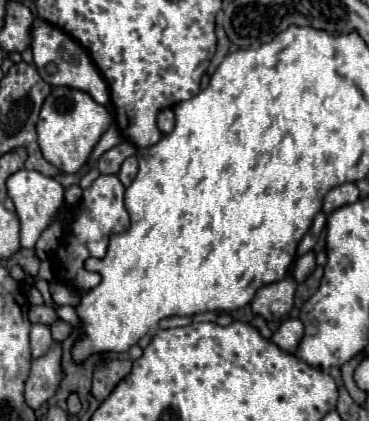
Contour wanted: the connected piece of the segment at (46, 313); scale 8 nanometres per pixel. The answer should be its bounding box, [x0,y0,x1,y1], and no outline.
[28,305,58,325]

